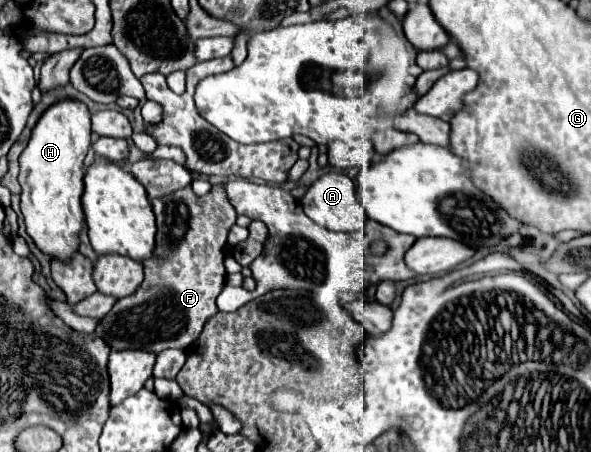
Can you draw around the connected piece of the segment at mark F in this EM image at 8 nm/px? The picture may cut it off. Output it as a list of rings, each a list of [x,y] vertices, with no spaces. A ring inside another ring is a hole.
[[[190,186],[172,192],[170,196],[162,196],[152,200],[152,208],[156,214],[156,250],[162,258],[146,260],[144,262],[144,282],[140,288],[120,298],[112,310],[98,320],[98,328],[94,330],[96,336],[106,340],[112,350],[146,350],[146,352],[162,352],[166,348],[188,348],[202,330],[204,322],[218,312],[216,298],[222,292],[226,270],[224,270],[224,248],[226,248],[226,234],[236,222],[236,212],[226,200],[224,188],[212,186],[206,196],[196,196]]]

